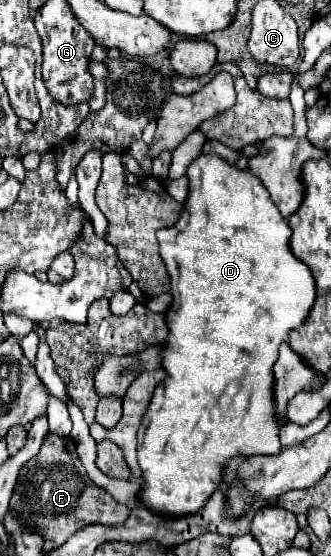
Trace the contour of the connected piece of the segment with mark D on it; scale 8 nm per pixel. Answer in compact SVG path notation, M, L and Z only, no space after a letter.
M201 154L195 162L191 162L187 170L189 178L189 198L185 202L185 212L179 218L179 222L173 228L163 228L157 232L159 238L159 252L163 256L163 262L167 264L167 272L171 276L171 294L173 304L167 312L169 322L169 338L167 338L167 356L163 356L163 368L171 376L171 380L165 380L155 390L155 396L151 398L151 404L147 408L147 414L141 420L139 428L139 466L143 470L145 486L141 490L141 502L165 516L179 516L179 514L195 514L205 500L211 496L215 488L221 486L221 474L223 464L227 464L235 454L279 454L282 446L279 439L279 428L275 428L275 412L271 412L271 364L275 364L279 354L279 344L287 340L287 332L291 328L299 328L299 324L305 320L309 308L315 302L315 280L309 272L309 268L291 256L289 250L289 238L291 228L287 220L279 214L277 206L269 198L269 192L261 186L261 180L257 180L249 170L239 170L225 160L221 160L215 154Z

